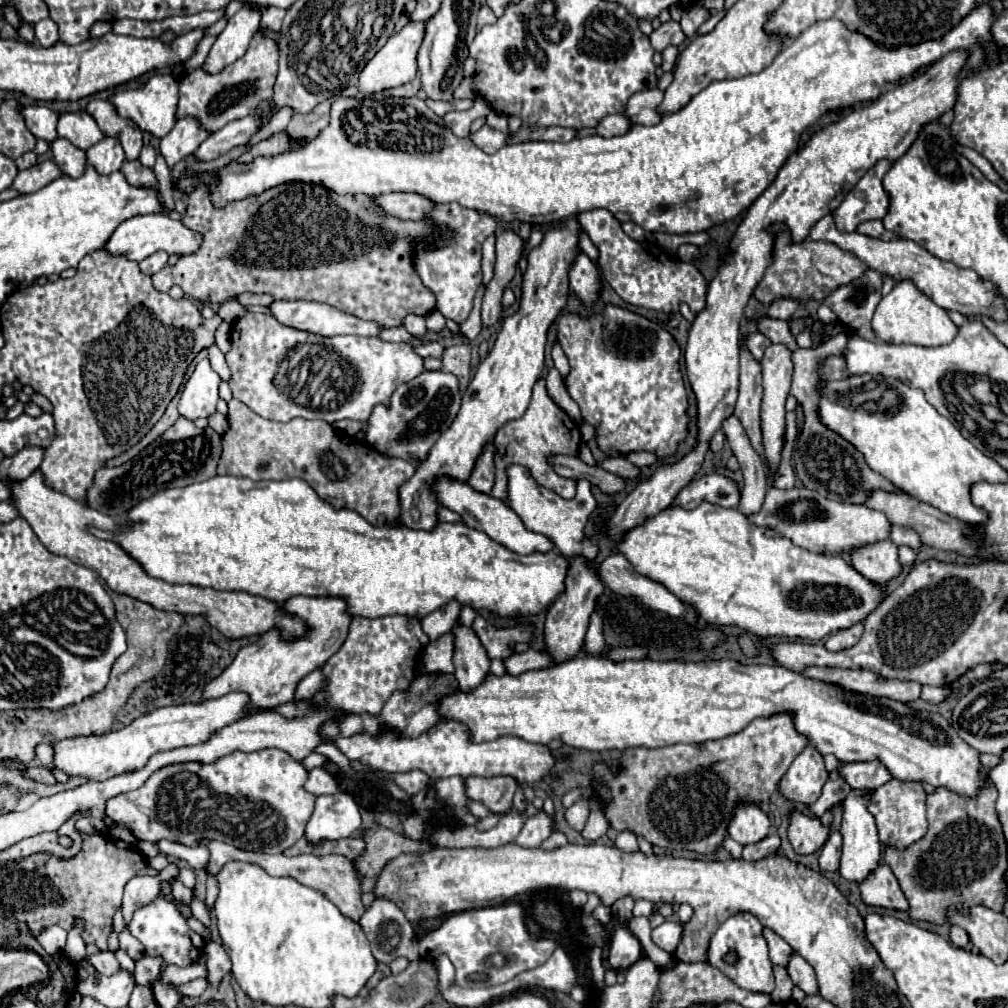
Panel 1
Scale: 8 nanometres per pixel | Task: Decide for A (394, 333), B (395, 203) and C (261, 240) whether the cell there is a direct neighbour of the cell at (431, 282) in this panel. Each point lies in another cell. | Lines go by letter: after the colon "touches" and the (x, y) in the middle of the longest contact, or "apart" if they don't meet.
A: apart
B: touches (431, 211)
C: touches (417, 271)

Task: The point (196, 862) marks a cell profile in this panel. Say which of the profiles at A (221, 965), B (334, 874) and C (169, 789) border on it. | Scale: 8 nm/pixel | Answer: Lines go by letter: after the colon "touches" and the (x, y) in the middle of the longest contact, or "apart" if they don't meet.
A: apart
B: touches (208, 852)
C: touches (177, 842)

